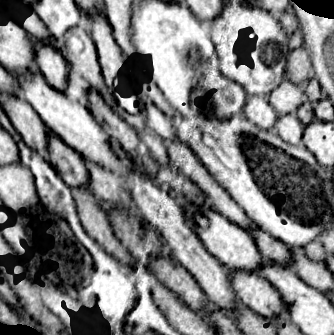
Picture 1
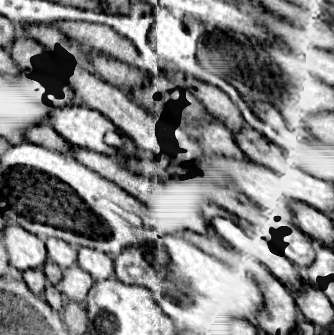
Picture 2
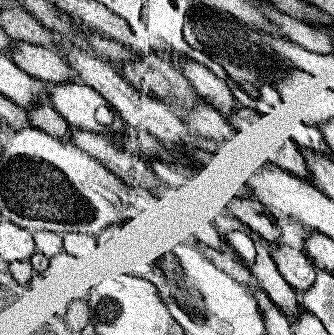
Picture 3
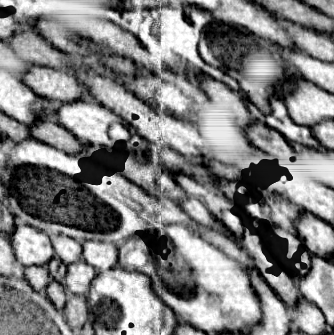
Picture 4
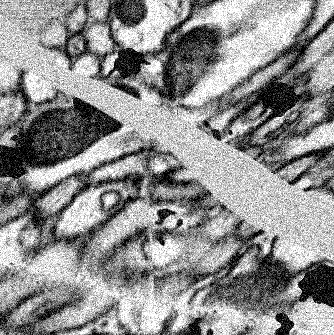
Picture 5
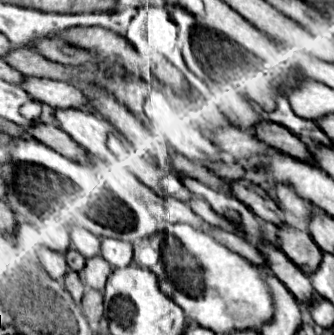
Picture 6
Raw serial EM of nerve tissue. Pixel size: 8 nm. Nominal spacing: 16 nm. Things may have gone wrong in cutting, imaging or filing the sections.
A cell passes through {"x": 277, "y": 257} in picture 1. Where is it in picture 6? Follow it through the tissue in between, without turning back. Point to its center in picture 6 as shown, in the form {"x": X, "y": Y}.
{"x": 53, "y": 137}

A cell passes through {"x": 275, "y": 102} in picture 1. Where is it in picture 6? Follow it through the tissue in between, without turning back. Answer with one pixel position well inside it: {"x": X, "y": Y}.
{"x": 94, "y": 278}

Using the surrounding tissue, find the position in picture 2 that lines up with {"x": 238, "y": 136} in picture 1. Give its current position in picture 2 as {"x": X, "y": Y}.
{"x": 107, "y": 232}

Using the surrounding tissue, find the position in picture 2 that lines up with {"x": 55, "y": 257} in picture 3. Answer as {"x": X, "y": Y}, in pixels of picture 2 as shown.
{"x": 70, "y": 271}

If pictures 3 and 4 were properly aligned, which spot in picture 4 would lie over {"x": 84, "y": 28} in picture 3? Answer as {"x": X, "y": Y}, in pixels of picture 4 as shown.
{"x": 93, "y": 46}

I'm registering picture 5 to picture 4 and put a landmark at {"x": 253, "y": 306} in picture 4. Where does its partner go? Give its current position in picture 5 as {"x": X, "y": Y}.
{"x": 303, "y": 13}

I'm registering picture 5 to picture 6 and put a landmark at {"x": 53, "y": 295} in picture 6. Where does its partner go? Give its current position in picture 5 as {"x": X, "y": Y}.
{"x": 55, "y": 2}

